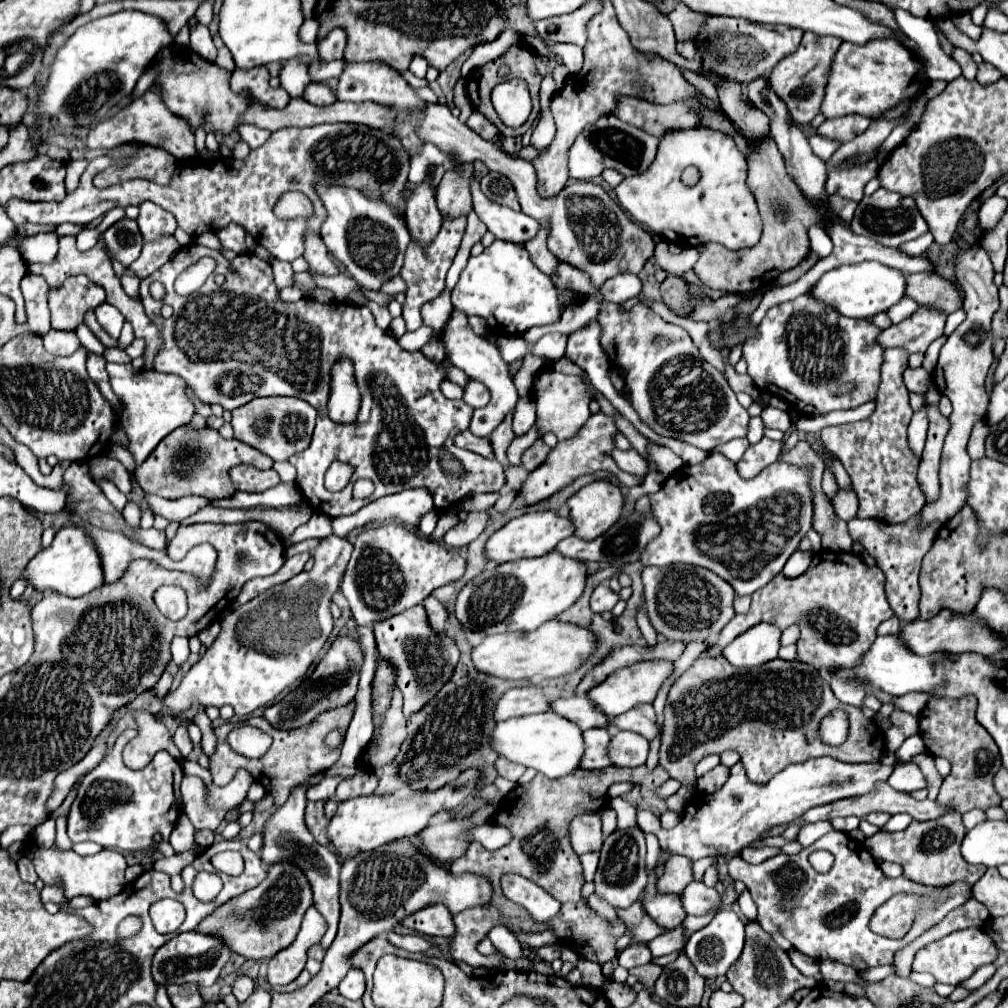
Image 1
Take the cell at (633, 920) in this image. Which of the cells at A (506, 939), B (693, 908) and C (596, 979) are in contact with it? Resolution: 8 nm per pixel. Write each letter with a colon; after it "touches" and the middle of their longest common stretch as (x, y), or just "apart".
A: apart
B: apart
C: apart

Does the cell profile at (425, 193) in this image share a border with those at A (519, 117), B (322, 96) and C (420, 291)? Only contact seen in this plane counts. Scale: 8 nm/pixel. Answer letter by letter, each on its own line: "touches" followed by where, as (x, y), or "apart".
A: apart
B: apart
C: touches (433, 241)

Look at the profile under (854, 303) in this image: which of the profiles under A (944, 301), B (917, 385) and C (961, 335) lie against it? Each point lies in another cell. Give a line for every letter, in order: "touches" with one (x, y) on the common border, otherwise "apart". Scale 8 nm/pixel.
A: touches (904, 285)
B: apart
C: apart

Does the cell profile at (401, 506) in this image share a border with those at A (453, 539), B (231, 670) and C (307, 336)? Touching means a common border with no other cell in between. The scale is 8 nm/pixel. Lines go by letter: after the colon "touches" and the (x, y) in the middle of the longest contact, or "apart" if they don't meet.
A: apart
B: touches (339, 536)
C: touches (391, 494)

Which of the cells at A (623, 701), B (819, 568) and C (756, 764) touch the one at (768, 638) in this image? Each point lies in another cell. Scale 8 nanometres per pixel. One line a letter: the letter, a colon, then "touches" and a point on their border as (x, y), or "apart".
A: apart
B: touches (750, 628)
C: touches (746, 667)

